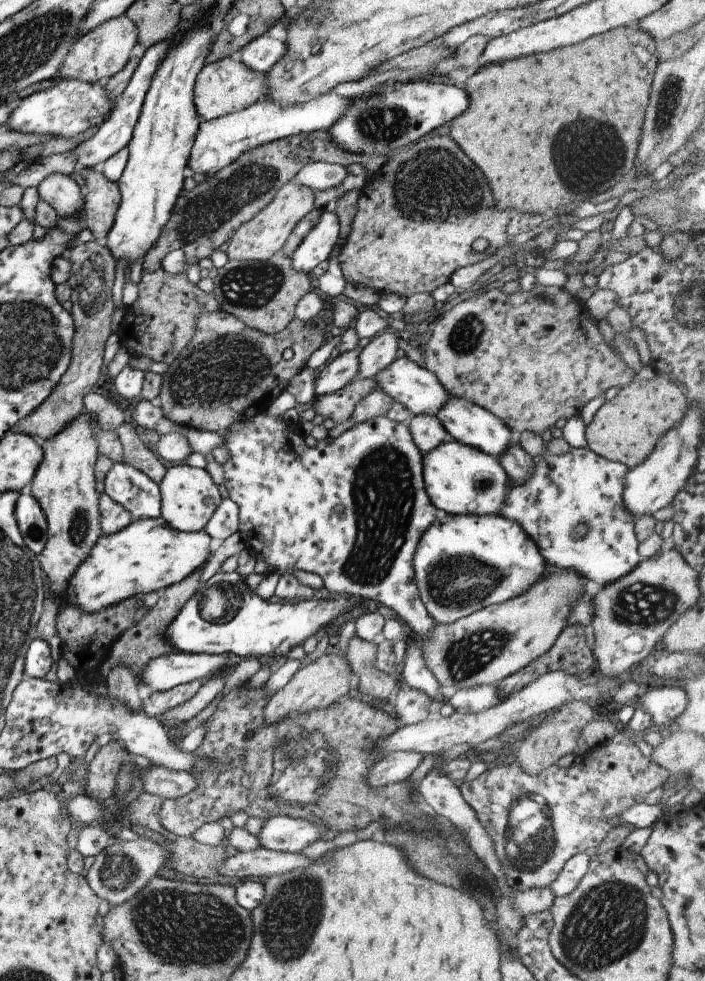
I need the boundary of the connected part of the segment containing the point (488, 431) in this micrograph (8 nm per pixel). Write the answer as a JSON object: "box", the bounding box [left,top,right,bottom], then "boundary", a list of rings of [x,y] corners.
{"box":[436,394,517,456],"boundary":[[[450,394],[448,404],[436,414],[436,418],[442,422],[444,430],[454,441],[473,446],[492,456],[504,454],[508,444],[517,441],[517,437],[507,424],[504,424],[500,418],[496,418],[493,412],[488,412],[485,408],[475,405],[468,398],[458,398]]]}

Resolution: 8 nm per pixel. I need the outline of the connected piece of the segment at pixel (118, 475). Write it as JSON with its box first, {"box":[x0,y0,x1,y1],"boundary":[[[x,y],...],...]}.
{"box":[103,462,161,520],"boundary":[[[124,462],[114,463],[103,481],[104,493],[122,504],[133,520],[161,516],[159,484],[137,468]]]}

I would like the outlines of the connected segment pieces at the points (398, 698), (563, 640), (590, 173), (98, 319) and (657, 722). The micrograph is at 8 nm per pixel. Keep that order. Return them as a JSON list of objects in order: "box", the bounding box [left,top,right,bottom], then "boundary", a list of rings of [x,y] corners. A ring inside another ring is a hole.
[{"box":[393,681,432,725],"boundary":[[[401,681],[393,697],[394,712],[401,725],[413,725],[428,719],[432,700],[426,692],[410,688]]]},{"box":[496,624,594,700],"boundary":[[[578,624],[567,626],[562,630],[562,634],[560,634],[556,642],[554,642],[554,646],[552,646],[546,654],[539,656],[536,660],[533,660],[530,664],[522,668],[522,670],[507,676],[504,680],[501,680],[500,683],[496,684],[498,696],[505,700],[509,695],[522,690],[526,685],[534,682],[539,676],[551,673],[552,671],[562,671],[566,674],[574,675],[581,674],[592,666],[594,659],[590,629],[584,626],[578,626]]]},{"box":[450,24,660,214],"boundary":[[[631,24],[624,27],[614,28],[604,34],[588,37],[586,42],[574,44],[574,46],[566,46],[540,52],[532,55],[522,56],[522,58],[512,58],[506,62],[494,62],[494,64],[486,64],[479,67],[475,72],[470,74],[466,84],[464,84],[464,92],[468,94],[470,102],[468,108],[460,116],[456,116],[452,120],[450,134],[452,140],[456,144],[460,144],[460,148],[476,162],[476,166],[484,172],[486,180],[490,182],[490,188],[494,192],[494,200],[498,210],[509,210],[517,212],[528,212],[529,214],[546,213],[546,208],[554,206],[567,205],[574,206],[583,201],[590,200],[592,196],[601,194],[614,188],[618,182],[628,177],[631,173],[632,166],[636,159],[638,144],[640,144],[640,136],[642,136],[642,126],[644,126],[644,114],[648,108],[650,90],[655,75],[655,70],[660,61],[657,57],[656,41],[644,32],[638,24]],[[534,158],[540,158],[540,166],[538,166],[538,174],[534,174]]]},{"box":[20,240,115,441],"boundary":[[[99,240],[80,243],[68,250],[66,256],[71,262],[70,280],[67,282],[71,288],[72,317],[74,336],[70,346],[70,366],[64,372],[54,390],[48,398],[20,421],[20,428],[24,435],[38,435],[41,441],[50,440],[56,436],[64,426],[68,426],[76,416],[85,412],[83,398],[91,390],[101,384],[100,372],[105,369],[103,363],[104,344],[111,334],[112,314],[112,286],[114,284],[115,258],[108,247]]]},{"box":[637,685,688,728],"boundary":[[[662,685],[649,688],[637,702],[652,716],[654,727],[659,728],[676,720],[686,710],[688,696],[680,687]]]}]

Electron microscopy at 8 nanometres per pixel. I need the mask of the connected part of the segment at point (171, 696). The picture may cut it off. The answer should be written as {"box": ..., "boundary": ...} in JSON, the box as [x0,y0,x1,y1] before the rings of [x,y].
{"box":[142,679,202,721],"boundary":[[[202,679],[190,680],[186,684],[174,686],[170,690],[154,691],[148,697],[143,699],[142,706],[146,716],[156,718],[160,721],[162,714],[174,706],[180,706],[182,702],[190,700],[200,687],[202,686]]]}

